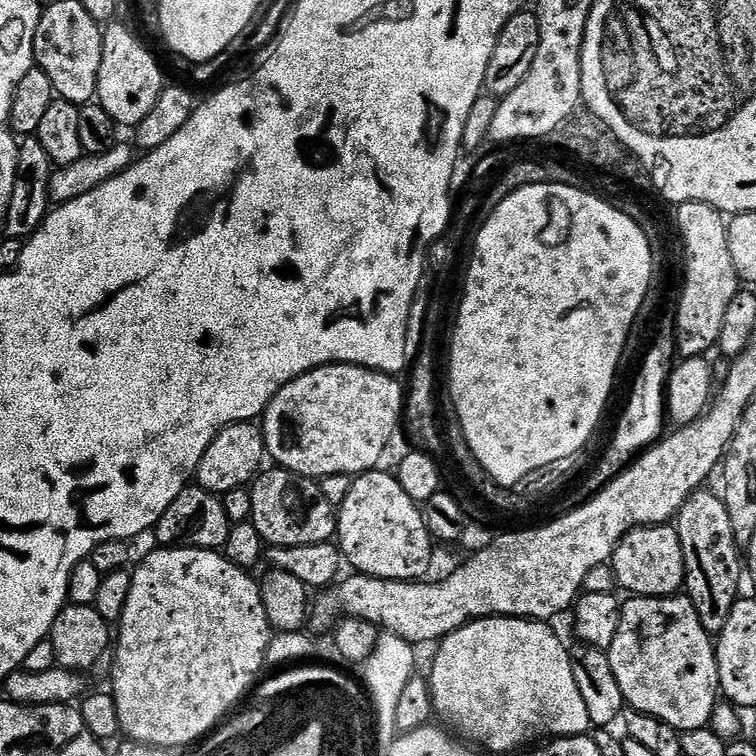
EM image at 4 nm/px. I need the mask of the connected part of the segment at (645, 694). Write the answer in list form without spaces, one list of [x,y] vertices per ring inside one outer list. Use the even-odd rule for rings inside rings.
[[[687,595],[625,599],[618,634],[606,651],[631,711],[658,718],[679,733],[709,727],[718,703],[718,662],[713,637],[703,628]]]

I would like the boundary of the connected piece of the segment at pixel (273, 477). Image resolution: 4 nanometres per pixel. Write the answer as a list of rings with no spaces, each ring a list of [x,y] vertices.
[[[279,466],[273,467],[273,472],[265,471],[255,477],[251,485],[252,518],[250,523],[256,527],[260,539],[265,545],[278,548],[290,546],[310,546],[311,544],[327,544],[336,536],[337,509],[322,494],[319,483],[307,476],[295,476]]]

